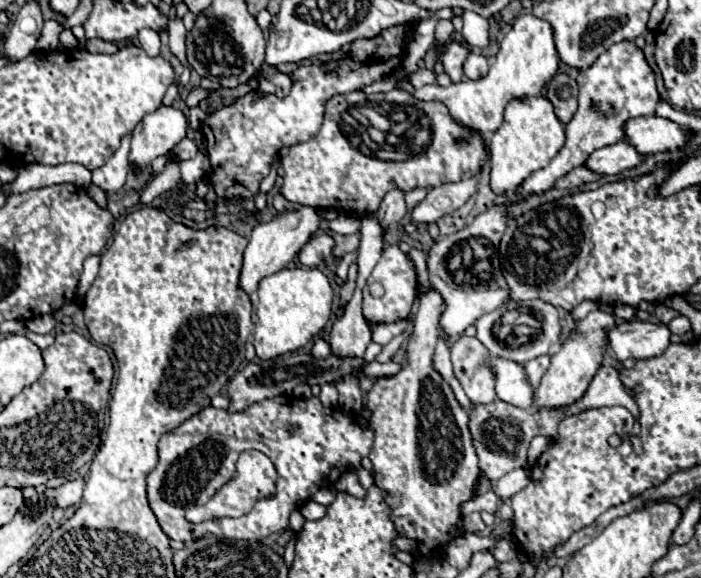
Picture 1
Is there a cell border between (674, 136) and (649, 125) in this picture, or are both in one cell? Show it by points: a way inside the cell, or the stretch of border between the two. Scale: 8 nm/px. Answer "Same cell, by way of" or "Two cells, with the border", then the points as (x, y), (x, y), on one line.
Same cell, by way of (664, 129)

